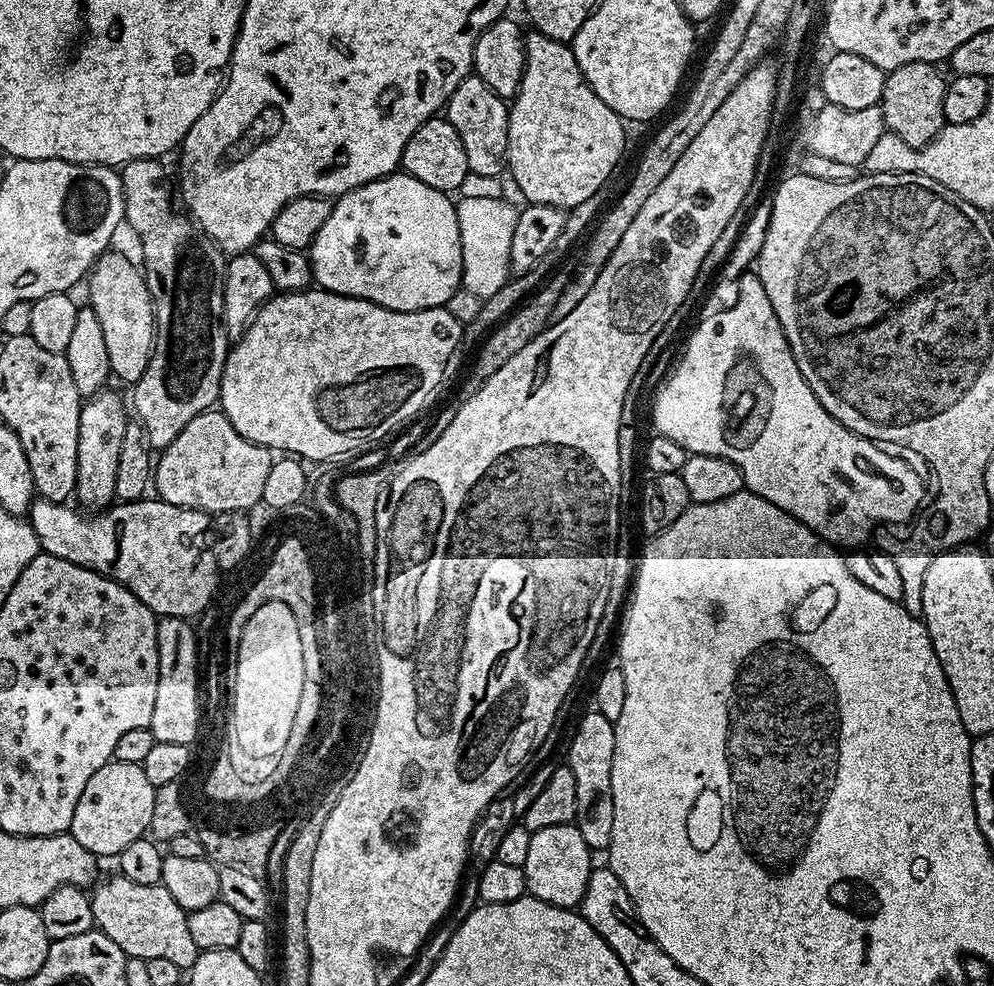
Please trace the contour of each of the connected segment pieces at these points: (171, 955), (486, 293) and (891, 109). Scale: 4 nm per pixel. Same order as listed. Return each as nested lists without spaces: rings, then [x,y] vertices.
[[[113,874],[109,880],[101,879],[99,883],[91,889],[90,899],[94,910],[94,925],[110,942],[118,945],[118,950],[122,950],[125,956],[142,958],[166,958],[170,962],[175,962],[178,967],[191,970],[198,955],[198,949],[194,946],[194,938],[190,934],[190,922],[188,913],[178,902],[174,902],[170,890],[166,890],[161,883],[142,886],[139,882],[130,882],[130,878]]]
[[[460,198],[455,201],[458,214],[458,234],[462,242],[462,270],[464,279],[462,288],[476,294],[484,301],[501,290],[510,279],[510,242],[514,238],[514,226],[518,215],[517,205],[512,205],[508,198]]]
[[[910,62],[885,75],[884,89],[879,102],[884,115],[884,127],[898,138],[902,138],[906,146],[925,148],[946,127],[942,114],[946,80],[945,77],[940,77],[940,70],[935,64]]]

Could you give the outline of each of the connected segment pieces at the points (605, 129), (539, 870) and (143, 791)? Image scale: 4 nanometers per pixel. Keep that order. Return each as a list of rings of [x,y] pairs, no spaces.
[[[529,31],[524,38],[524,73],[520,91],[510,104],[508,114],[508,166],[528,204],[545,204],[561,210],[572,209],[599,188],[605,187],[612,171],[624,156],[625,121],[584,80],[571,47],[563,40],[546,38]]]
[[[575,823],[546,826],[546,830],[533,832],[523,867],[527,895],[559,908],[575,909],[586,894],[586,882],[594,867],[592,856],[593,849],[586,846],[586,838],[582,838]]]
[[[110,762],[102,766],[102,770],[86,782],[86,790],[82,790],[78,806],[74,806],[71,836],[97,858],[119,857],[130,842],[141,839],[151,829],[156,789],[138,764]]]

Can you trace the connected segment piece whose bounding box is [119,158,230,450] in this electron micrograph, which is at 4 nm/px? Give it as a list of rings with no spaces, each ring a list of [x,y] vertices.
[[[156,158],[132,160],[119,169],[124,191],[124,219],[127,227],[132,227],[133,234],[140,239],[140,252],[144,255],[142,271],[156,319],[150,362],[146,362],[140,381],[130,388],[135,419],[143,426],[148,447],[153,450],[170,446],[170,442],[182,434],[182,426],[186,426],[190,418],[198,418],[198,414],[209,411],[219,401],[222,370],[230,347],[230,337],[222,319],[225,253],[209,236],[199,231],[183,211],[176,212],[172,205],[174,188],[168,185],[168,172],[160,164],[163,163]]]

